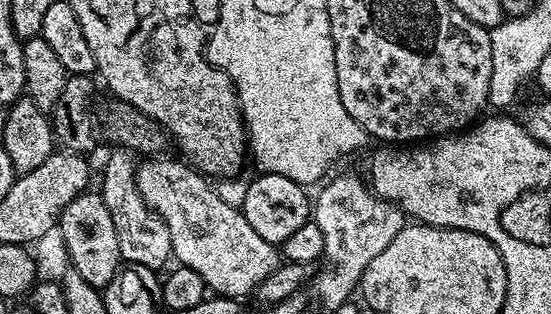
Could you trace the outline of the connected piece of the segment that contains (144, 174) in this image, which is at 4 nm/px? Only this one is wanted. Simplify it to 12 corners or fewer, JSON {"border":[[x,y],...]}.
{"border":[[144,158],[135,184],[172,256],[216,296],[250,296],[280,267],[194,167]]}

